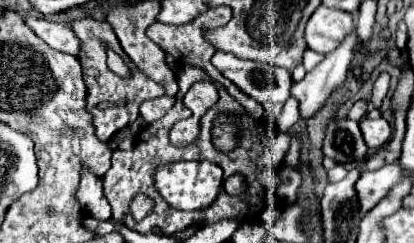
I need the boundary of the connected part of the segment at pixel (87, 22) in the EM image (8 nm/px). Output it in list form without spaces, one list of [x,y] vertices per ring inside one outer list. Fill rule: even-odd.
[[[80,17],[80,19],[74,19],[70,21],[70,27],[74,31],[74,35],[78,37],[80,41],[80,53],[78,53],[78,59],[82,63],[82,73],[84,73],[84,83],[88,87],[88,95],[86,95],[86,111],[90,111],[92,115],[92,125],[94,125],[94,133],[96,137],[106,143],[116,131],[120,131],[122,127],[128,127],[132,121],[138,119],[138,105],[144,101],[144,99],[154,99],[154,97],[160,97],[164,95],[164,87],[152,79],[148,79],[146,75],[132,71],[130,77],[120,77],[116,75],[114,71],[108,69],[106,65],[106,49],[104,47],[110,47],[114,49],[122,61],[128,65],[128,55],[122,51],[112,27],[108,21],[96,21],[94,17]],[[98,103],[114,103],[112,107],[106,107],[104,111],[96,109]]]

